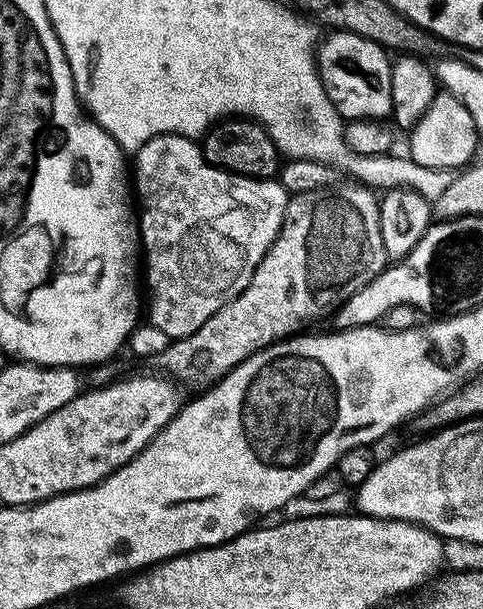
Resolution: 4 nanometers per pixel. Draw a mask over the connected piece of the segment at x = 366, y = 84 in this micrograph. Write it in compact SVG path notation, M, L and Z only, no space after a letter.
M342 31L328 32L317 46L317 64L324 98L331 101L348 122L382 122L390 118L393 107L391 62L388 50L361 35Z

